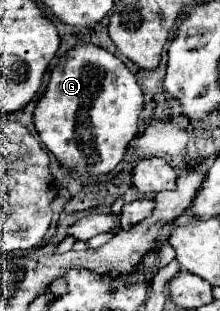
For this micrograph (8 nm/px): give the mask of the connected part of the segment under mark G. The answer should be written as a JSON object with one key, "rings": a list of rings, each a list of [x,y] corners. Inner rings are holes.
{"rings":[[[85,44],[69,50],[51,72],[49,86],[35,108],[35,128],[59,164],[77,174],[109,174],[123,160],[129,142],[139,132],[143,92],[121,58]]]}

